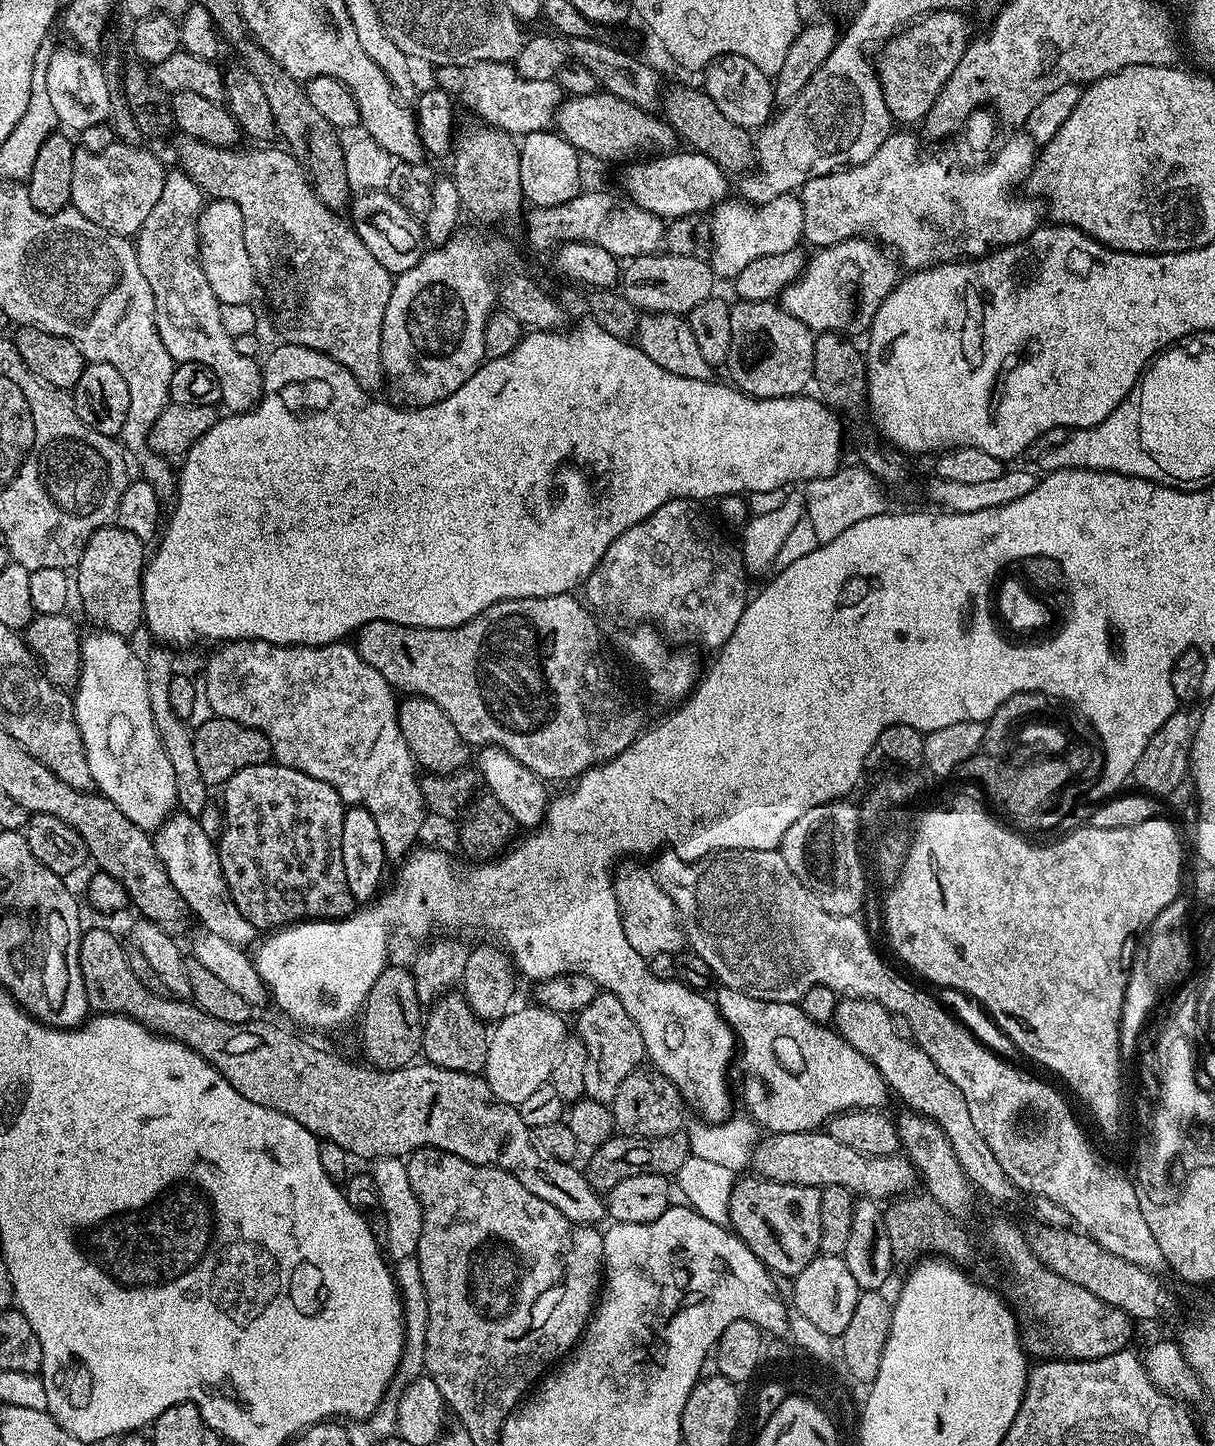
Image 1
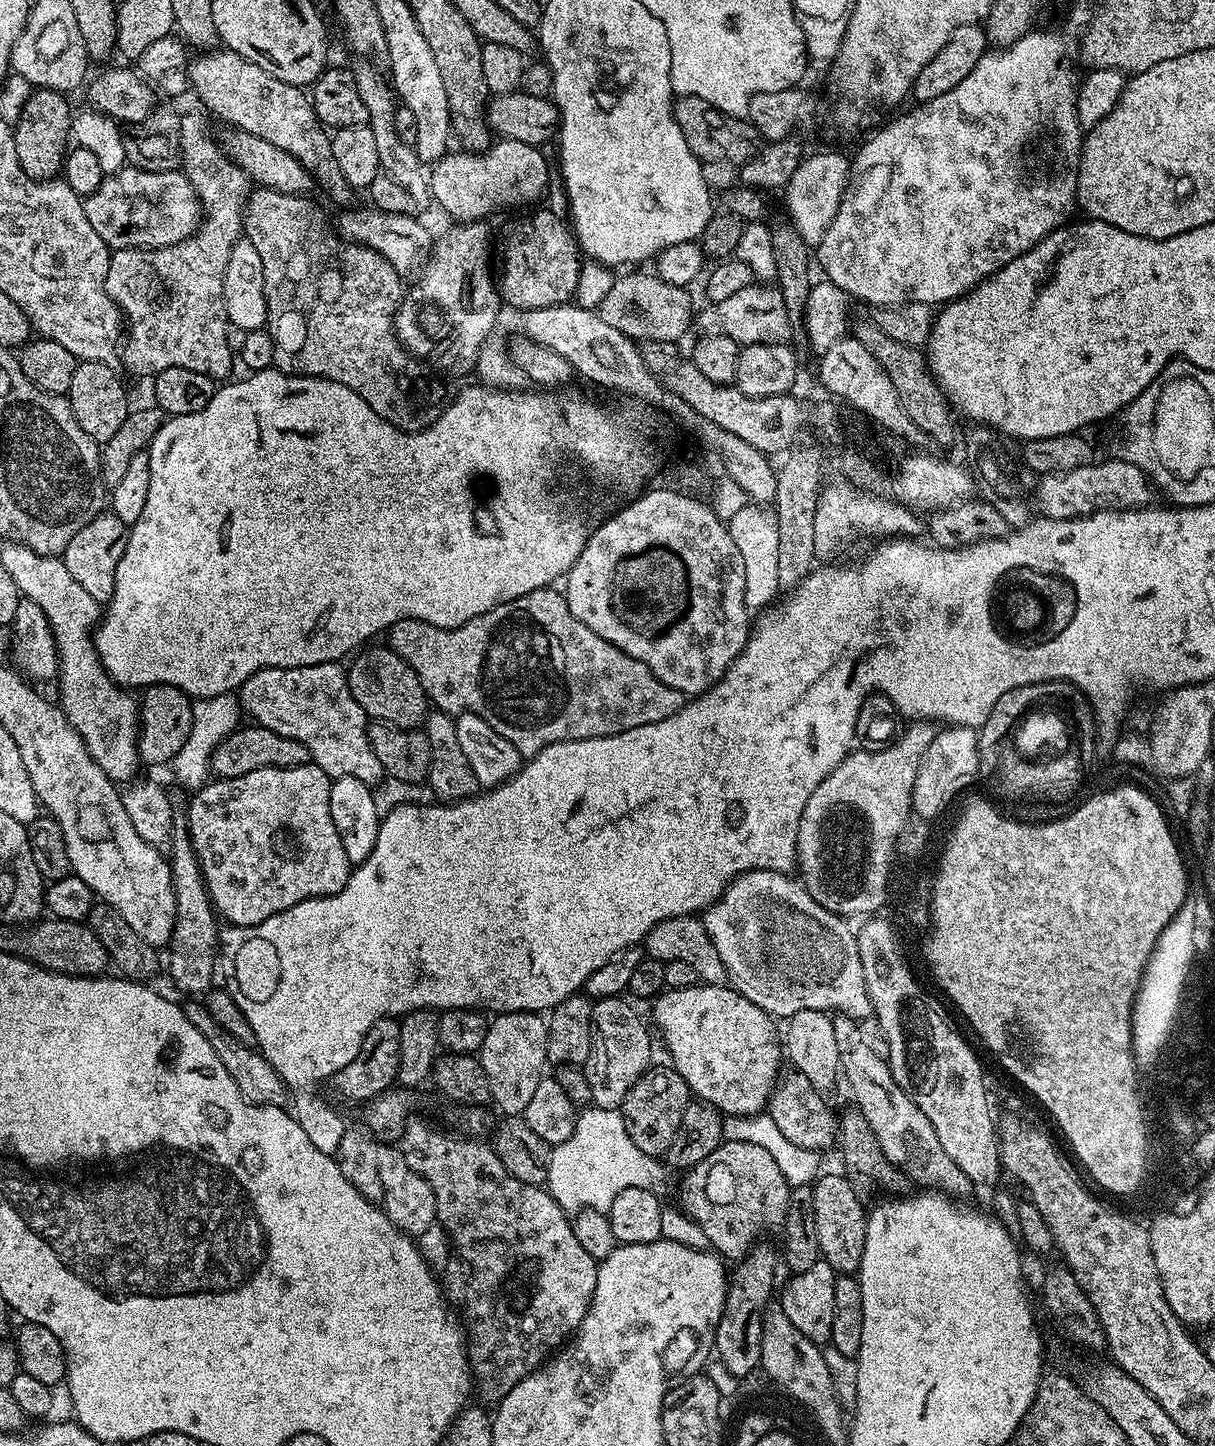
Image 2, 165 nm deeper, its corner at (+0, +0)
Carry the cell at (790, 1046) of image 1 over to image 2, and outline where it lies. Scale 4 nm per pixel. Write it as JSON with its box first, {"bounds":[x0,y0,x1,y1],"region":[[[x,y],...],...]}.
{"bounds":[651,982,782,1117],"region":[[[703,982],[690,985],[688,988],[668,988],[667,990],[661,992],[659,996],[655,997],[654,1003],[651,1005],[651,1007],[652,1006],[653,1006],[652,1008],[652,1020],[653,1021],[651,1020],[651,1023],[654,1025],[654,1028],[655,1028],[654,1023],[656,1023],[657,1029],[655,1028],[655,1031],[658,1033],[658,1036],[659,1036],[658,1031],[660,1031],[660,1036],[662,1039],[664,1039],[664,1044],[666,1047],[668,1047],[669,1054],[672,1055],[672,1060],[670,1060],[671,1067],[675,1068],[678,1074],[682,1074],[682,1078],[688,1084],[688,1091],[689,1093],[691,1093],[693,1097],[699,1098],[705,1104],[712,1104],[713,1106],[715,1106],[715,1108],[719,1108],[721,1113],[727,1114],[729,1116],[754,1117],[756,1116],[757,1113],[763,1113],[765,1109],[767,1109],[768,1098],[769,1096],[772,1095],[772,1090],[773,1088],[776,1087],[776,1081],[782,1072],[782,1067],[780,1068],[780,1056],[782,1060],[782,1040],[781,1040],[781,1037],[780,1037],[780,1040],[778,1037],[776,1037],[776,1028],[774,1025],[772,1025],[772,1024],[775,1024],[773,1017],[769,1016],[767,1012],[763,1012],[763,1010],[759,1008],[758,1006],[754,1006],[754,1002],[750,1002],[750,998],[746,998],[745,996],[743,996],[743,994],[741,994],[740,992],[737,992],[735,988],[731,986],[725,986],[724,984],[705,984]]]}

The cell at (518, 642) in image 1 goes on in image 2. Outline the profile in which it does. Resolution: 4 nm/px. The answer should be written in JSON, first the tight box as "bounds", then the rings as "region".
{"bounds":[386,586,686,758],"region":[[[552,586],[535,588],[534,591],[522,594],[510,602],[494,606],[494,610],[490,610],[473,620],[467,620],[456,628],[439,628],[425,620],[403,620],[388,629],[386,633],[387,643],[411,666],[414,674],[418,674],[418,678],[424,687],[424,693],[427,694],[429,701],[439,711],[449,714],[462,712],[478,714],[483,720],[490,722],[490,726],[494,726],[494,730],[498,730],[498,734],[502,734],[502,738],[509,740],[519,750],[521,757],[524,758],[542,751],[543,748],[554,742],[617,736],[626,730],[634,730],[638,726],[652,724],[655,720],[670,718],[670,714],[684,708],[686,697],[683,692],[666,686],[666,682],[659,680],[642,662],[624,655],[622,650],[618,650],[610,642],[606,642],[598,634],[594,634],[594,630],[590,630],[590,626],[578,622],[578,618],[574,618],[574,614],[570,614],[570,606],[566,602],[563,591],[556,589],[555,592],[554,589],[555,587]]]}

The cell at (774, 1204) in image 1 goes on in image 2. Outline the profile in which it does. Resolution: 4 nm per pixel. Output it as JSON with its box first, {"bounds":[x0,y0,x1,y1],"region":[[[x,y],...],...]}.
{"bounds":[680,1140,790,1262],"region":[[[725,1140],[710,1158],[687,1169],[683,1176],[680,1204],[685,1214],[704,1231],[713,1244],[709,1245],[729,1261],[739,1262],[757,1243],[759,1232],[784,1223],[790,1185],[770,1152],[754,1142]]]}

